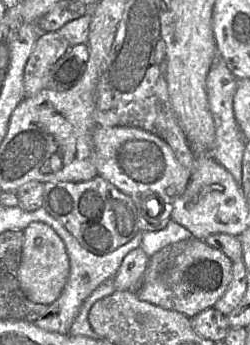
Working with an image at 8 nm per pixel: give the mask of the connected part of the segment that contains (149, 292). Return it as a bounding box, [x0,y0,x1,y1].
[136,237,232,318]

